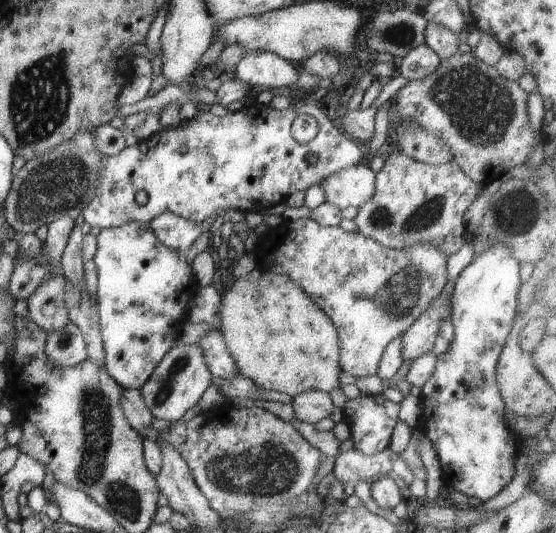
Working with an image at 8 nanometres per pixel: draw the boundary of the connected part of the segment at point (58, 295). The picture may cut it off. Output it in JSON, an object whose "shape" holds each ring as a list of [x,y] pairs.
{"shape":[[[63,274],[46,281],[26,300],[28,317],[45,332],[61,330],[70,322],[64,297],[67,280]]]}

